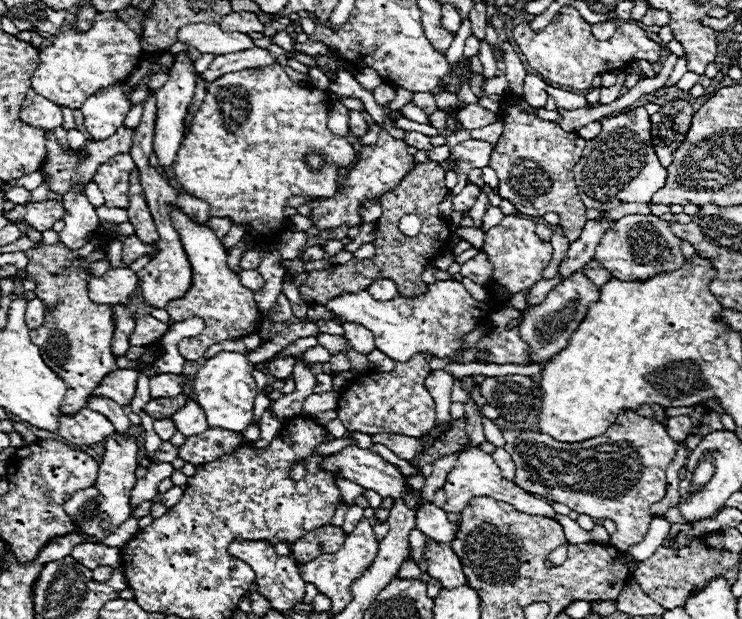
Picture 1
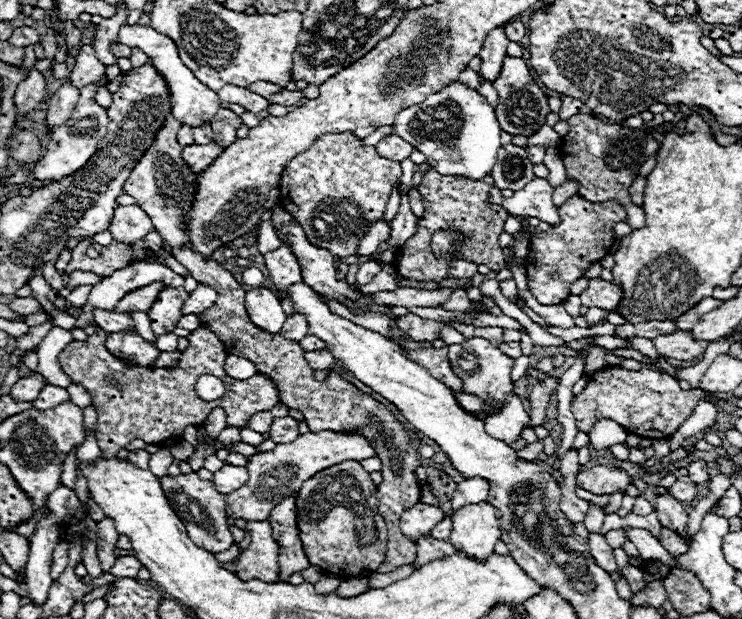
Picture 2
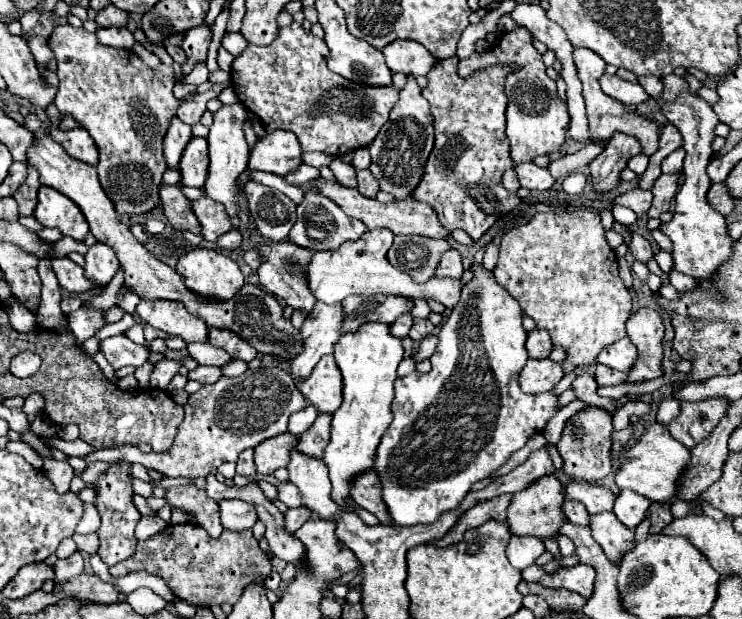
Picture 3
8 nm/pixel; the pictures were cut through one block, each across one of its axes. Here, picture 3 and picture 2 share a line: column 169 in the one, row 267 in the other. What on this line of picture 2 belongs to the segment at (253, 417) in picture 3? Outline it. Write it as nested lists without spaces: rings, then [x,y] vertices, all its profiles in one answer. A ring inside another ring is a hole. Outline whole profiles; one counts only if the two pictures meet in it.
[[[454,260],[450,264],[450,278],[470,278],[476,274],[476,264],[474,262],[466,262],[466,260]]]

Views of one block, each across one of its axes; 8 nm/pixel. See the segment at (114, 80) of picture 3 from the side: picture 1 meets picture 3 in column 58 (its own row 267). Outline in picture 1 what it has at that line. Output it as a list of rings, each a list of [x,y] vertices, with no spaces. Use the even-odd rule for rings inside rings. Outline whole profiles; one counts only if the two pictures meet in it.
[[[94,232],[86,246],[77,250],[70,250],[63,244],[44,246],[38,244],[36,248],[28,250],[28,264],[26,280],[36,284],[34,294],[42,298],[46,304],[44,324],[38,330],[30,332],[32,342],[42,350],[42,358],[46,364],[60,374],[66,382],[68,394],[62,402],[62,414],[76,414],[88,402],[92,390],[102,382],[102,378],[118,368],[116,356],[112,354],[112,338],[114,338],[114,312],[108,304],[96,304],[88,296],[88,278],[102,276],[110,270],[110,260],[100,258],[98,262],[90,262],[86,268],[78,268],[98,248],[106,246],[108,238],[102,232]]]

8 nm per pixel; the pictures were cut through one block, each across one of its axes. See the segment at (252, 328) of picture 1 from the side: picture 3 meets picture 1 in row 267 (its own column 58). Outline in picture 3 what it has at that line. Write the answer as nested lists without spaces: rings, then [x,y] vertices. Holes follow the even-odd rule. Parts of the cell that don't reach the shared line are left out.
[[[40,186],[38,190],[38,206],[34,212],[34,218],[48,226],[58,228],[62,234],[72,236],[76,240],[84,240],[88,234],[88,222],[84,222],[84,214],[68,202],[62,194],[56,194],[56,190],[48,190],[48,186]]]

